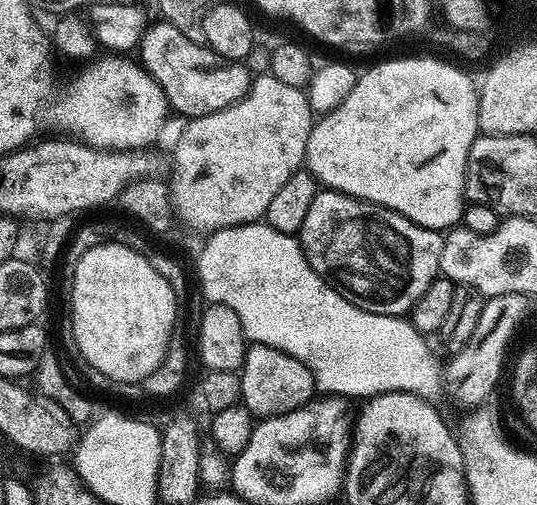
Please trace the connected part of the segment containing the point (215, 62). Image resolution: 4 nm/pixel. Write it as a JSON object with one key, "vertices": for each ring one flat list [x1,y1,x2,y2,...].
{"vertices":[[158,20,155,26,154,23,147,25,146,34,140,43,141,50,141,65,156,80,156,84,164,92,169,109,171,111,179,110,184,116,183,119,189,120,200,116,208,116,212,112,220,112,224,108,236,104,246,97,246,93,250,91,252,71,245,64,230,62,228,59,220,57,209,46,195,40,191,35,180,32,179,28,174,27,168,21]]}

